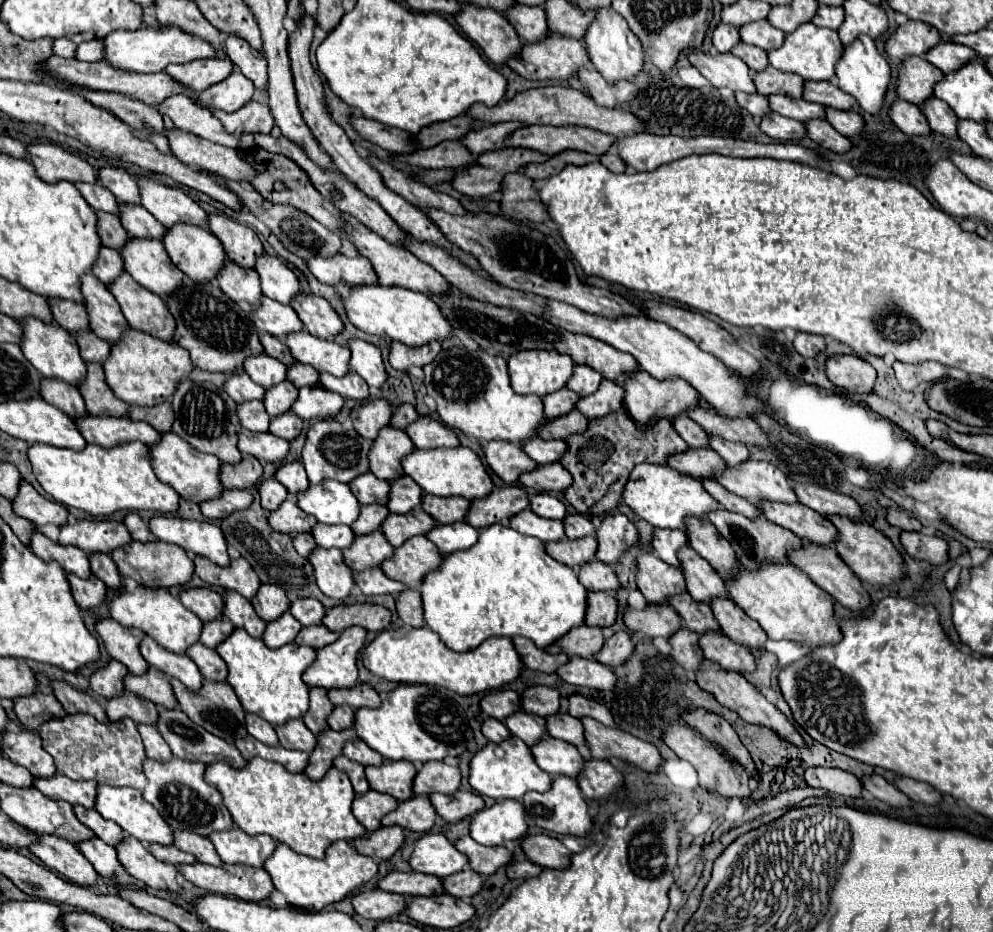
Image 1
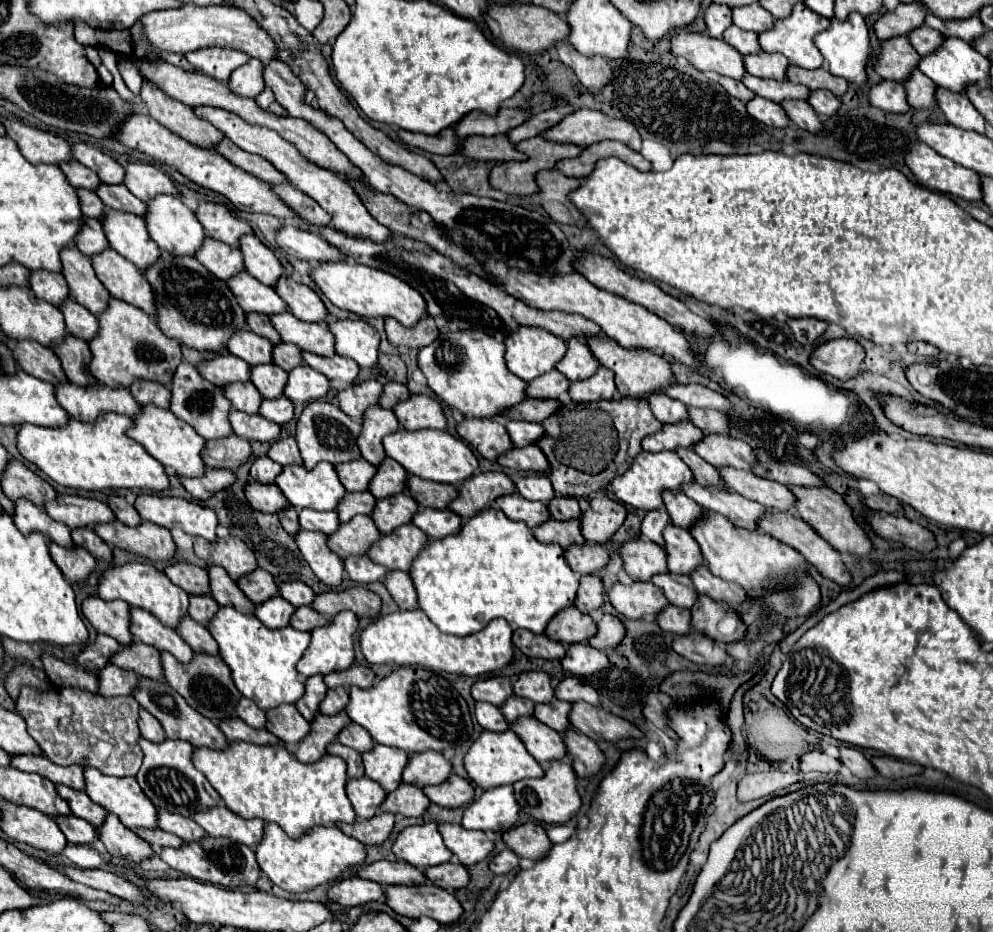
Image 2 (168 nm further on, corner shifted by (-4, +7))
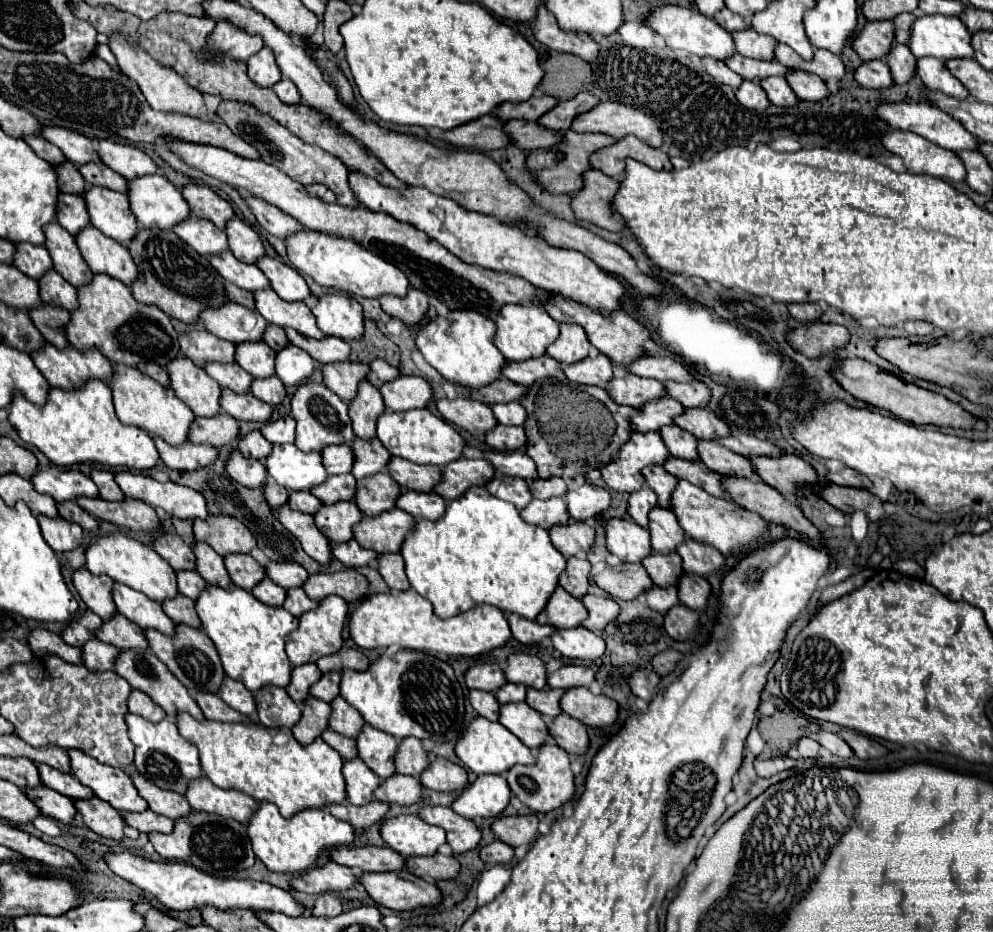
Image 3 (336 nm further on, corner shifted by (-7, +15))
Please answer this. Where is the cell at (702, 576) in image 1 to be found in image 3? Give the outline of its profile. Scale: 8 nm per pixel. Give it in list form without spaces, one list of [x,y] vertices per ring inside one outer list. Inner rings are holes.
[[[660,505],[648,513],[648,529],[652,535],[652,549],[660,553],[674,551],[686,539],[686,533],[682,533],[674,513]]]

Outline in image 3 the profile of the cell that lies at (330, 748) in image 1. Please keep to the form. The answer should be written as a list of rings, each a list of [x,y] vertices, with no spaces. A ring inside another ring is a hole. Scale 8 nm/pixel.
[[[308,695],[306,701],[302,703],[302,717],[292,727],[296,741],[302,745],[314,741],[328,727],[328,715],[330,715],[330,703]]]

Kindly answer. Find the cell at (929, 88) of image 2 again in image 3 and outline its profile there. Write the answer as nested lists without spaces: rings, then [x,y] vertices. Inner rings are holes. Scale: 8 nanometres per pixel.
[[[894,43],[890,53],[886,53],[886,65],[892,73],[894,83],[902,85],[908,83],[910,77],[914,75],[914,65],[916,65],[916,57],[910,53],[910,49],[906,45],[898,45]]]

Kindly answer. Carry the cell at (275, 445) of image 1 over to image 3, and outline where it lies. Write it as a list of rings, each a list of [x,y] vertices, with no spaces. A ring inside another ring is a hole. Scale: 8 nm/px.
[[[222,389],[220,407],[228,415],[232,415],[238,421],[270,421],[272,407],[260,399],[256,399],[250,391],[248,393],[232,393],[230,389]]]

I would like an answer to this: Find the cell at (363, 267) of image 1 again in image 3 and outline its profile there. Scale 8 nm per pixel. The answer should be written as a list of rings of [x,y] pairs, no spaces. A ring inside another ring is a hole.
[[[246,195],[242,197],[248,205],[248,209],[254,213],[256,221],[270,233],[270,235],[276,235],[280,239],[288,237],[290,233],[296,233],[302,225],[290,217],[288,213],[284,213],[282,209],[278,209],[276,205],[270,205],[266,203],[264,199],[260,197],[254,197],[254,195]]]

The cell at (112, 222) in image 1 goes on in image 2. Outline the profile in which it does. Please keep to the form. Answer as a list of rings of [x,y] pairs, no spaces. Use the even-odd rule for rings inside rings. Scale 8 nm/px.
[[[77,189],[79,193],[79,201],[81,201],[81,209],[87,217],[93,217],[93,219],[99,219],[105,215],[105,205],[103,201],[93,193],[93,191],[87,191],[87,189]]]

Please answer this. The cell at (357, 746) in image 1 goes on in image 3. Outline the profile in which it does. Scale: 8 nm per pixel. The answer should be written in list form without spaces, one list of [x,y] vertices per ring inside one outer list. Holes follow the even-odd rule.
[[[340,695],[330,705],[332,705],[332,713],[328,719],[328,727],[340,735],[354,739],[364,725],[362,715],[358,715],[358,711],[350,703],[346,703]]]

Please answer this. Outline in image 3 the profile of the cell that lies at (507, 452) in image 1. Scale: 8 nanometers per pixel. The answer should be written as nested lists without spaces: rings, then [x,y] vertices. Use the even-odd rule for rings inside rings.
[[[466,397],[440,399],[436,401],[436,407],[448,423],[458,425],[464,431],[470,431],[478,439],[482,439],[486,431],[490,431],[496,425],[492,409],[474,399],[466,399]]]

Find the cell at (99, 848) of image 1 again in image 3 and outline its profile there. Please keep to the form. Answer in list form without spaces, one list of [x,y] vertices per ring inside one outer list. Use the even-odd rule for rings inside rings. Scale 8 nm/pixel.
[[[30,787],[30,789],[24,789],[24,793],[28,795],[28,799],[34,805],[38,805],[38,809],[44,815],[48,815],[64,825],[74,823],[76,809],[66,795],[58,795],[54,789],[48,789],[48,787]]]

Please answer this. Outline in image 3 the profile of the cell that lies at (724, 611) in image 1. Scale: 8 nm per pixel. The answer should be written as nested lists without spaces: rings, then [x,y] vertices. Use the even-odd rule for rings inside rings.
[[[686,537],[684,543],[676,547],[676,553],[682,557],[682,569],[686,573],[708,575],[724,565],[724,557],[722,553],[718,553],[718,549],[690,537]]]

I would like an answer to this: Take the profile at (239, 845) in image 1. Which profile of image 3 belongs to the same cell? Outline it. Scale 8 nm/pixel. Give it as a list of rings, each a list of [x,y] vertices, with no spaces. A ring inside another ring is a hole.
[[[198,777],[188,783],[186,799],[196,811],[230,817],[240,823],[246,823],[248,817],[258,809],[258,801],[254,801],[250,795],[236,789],[216,787],[206,777]]]

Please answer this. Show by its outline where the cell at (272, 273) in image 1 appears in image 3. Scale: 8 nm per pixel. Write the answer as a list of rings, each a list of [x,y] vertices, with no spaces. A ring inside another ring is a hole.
[[[234,215],[226,223],[224,231],[228,235],[228,249],[236,259],[244,263],[254,263],[258,257],[264,255],[264,247],[262,247],[258,233],[248,223],[244,223],[240,217]]]

